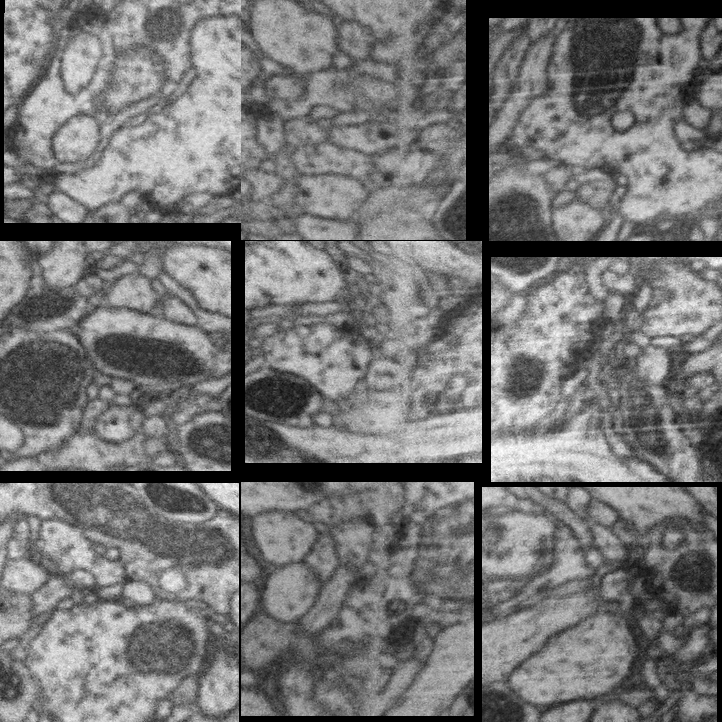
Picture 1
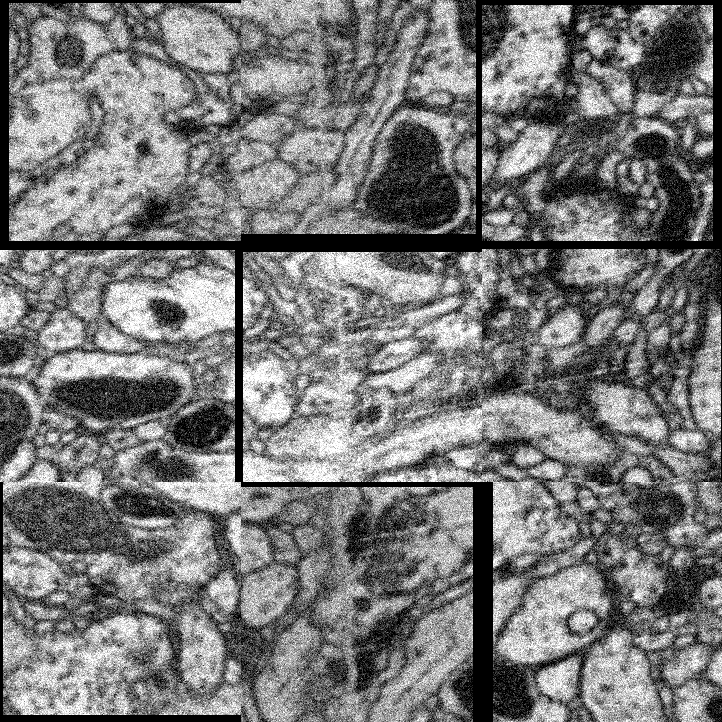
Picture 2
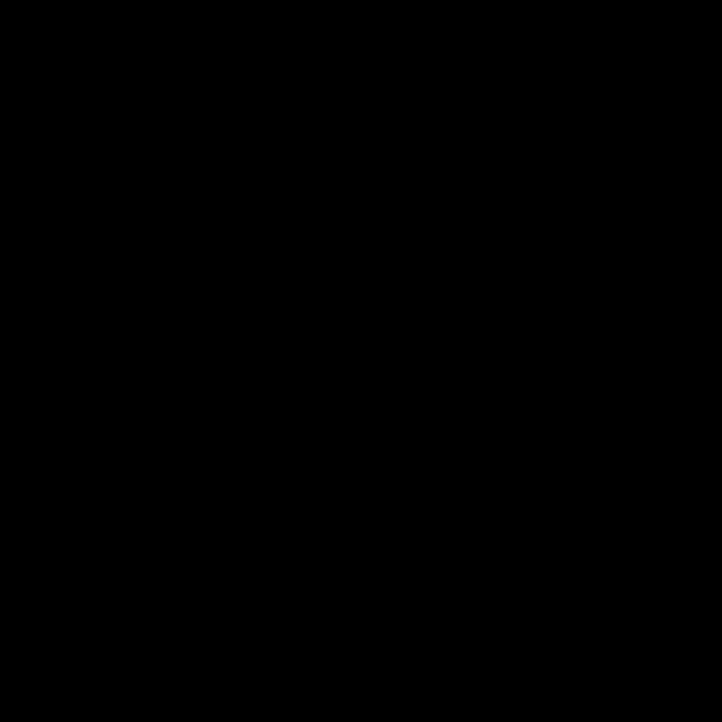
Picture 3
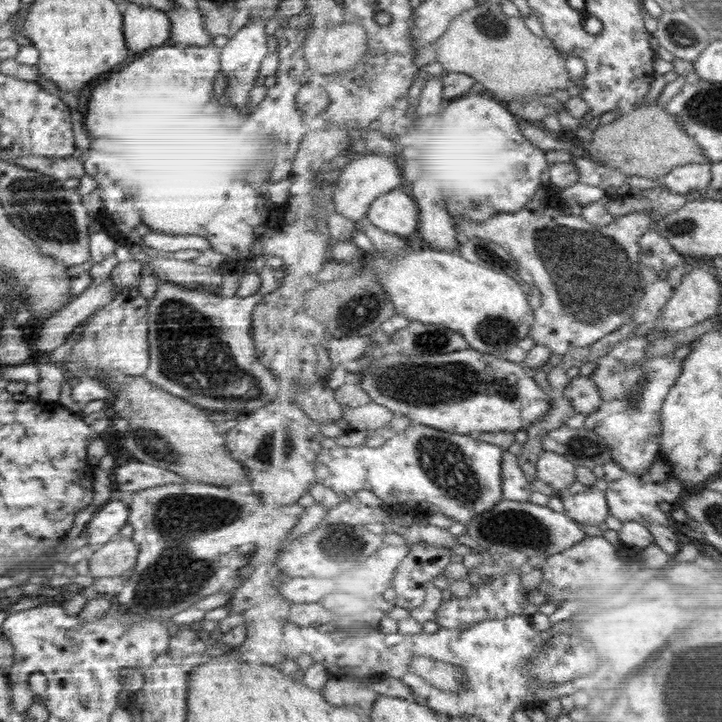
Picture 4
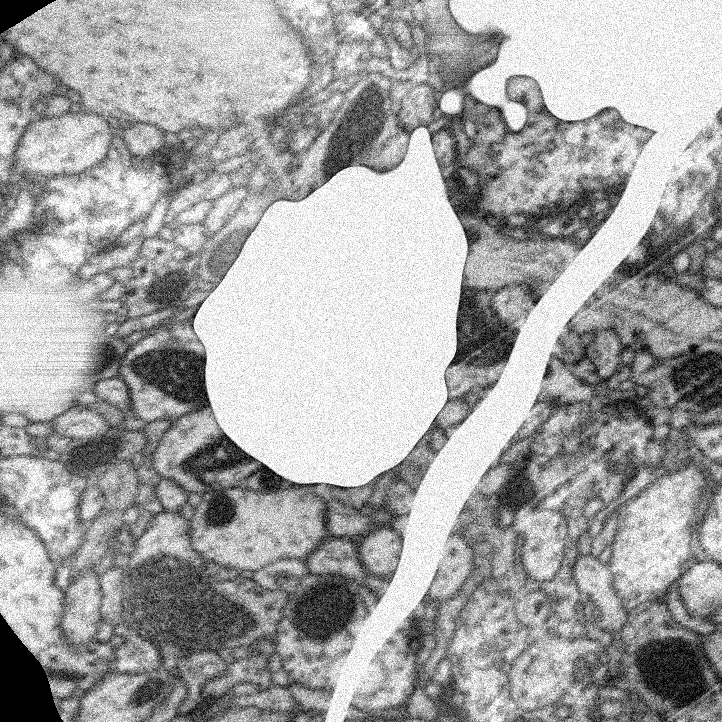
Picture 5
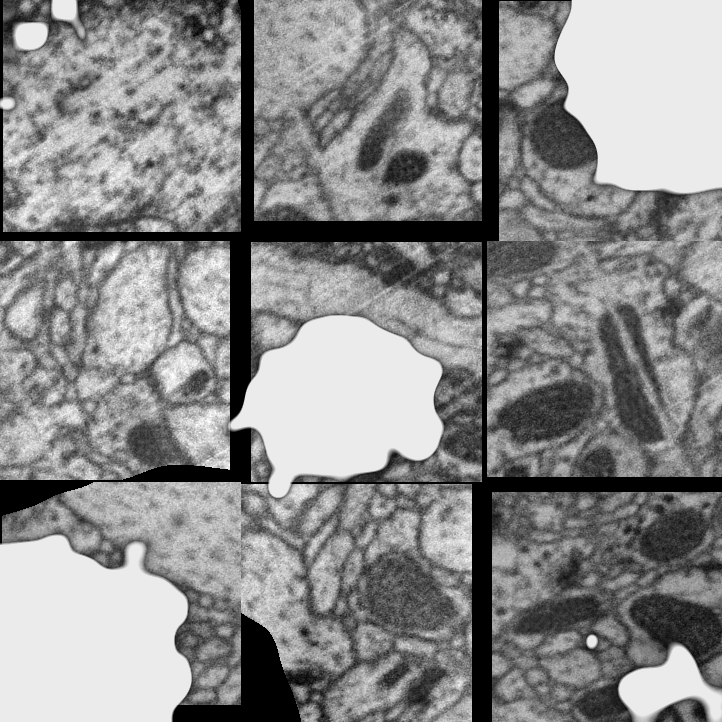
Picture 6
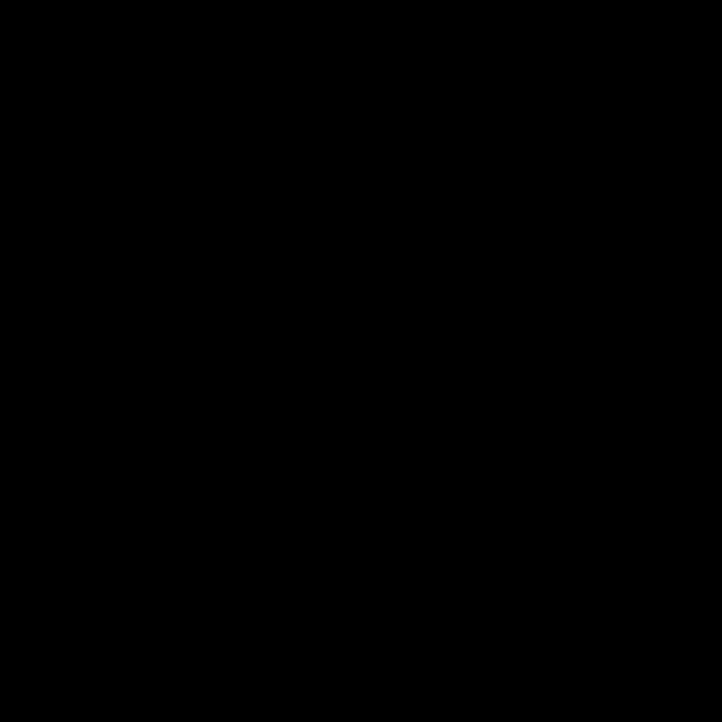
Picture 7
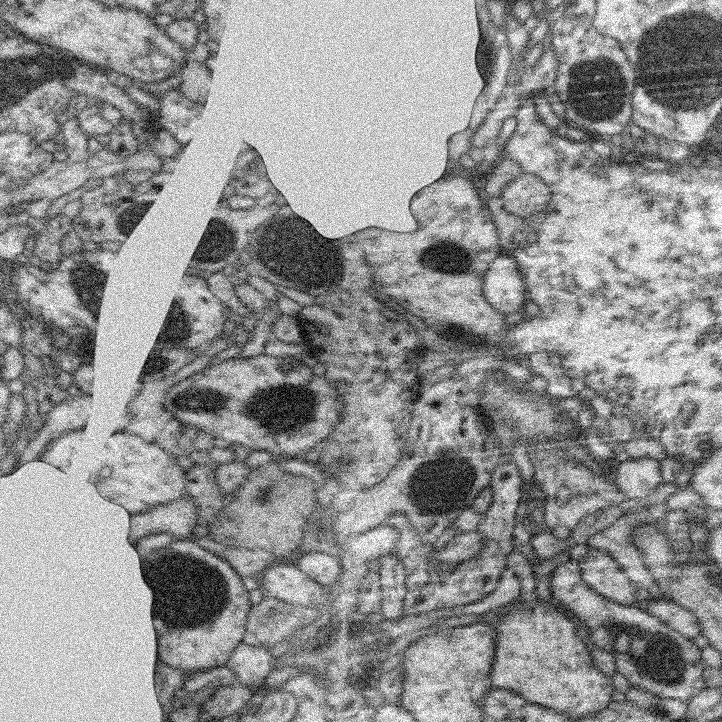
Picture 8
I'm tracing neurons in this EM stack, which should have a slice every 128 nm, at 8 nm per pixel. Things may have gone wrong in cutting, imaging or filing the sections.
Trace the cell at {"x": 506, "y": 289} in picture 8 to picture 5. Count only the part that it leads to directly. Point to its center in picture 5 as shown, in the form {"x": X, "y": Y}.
{"x": 443, "y": 151}

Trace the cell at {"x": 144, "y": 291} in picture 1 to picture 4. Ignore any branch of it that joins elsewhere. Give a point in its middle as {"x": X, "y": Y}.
{"x": 559, "y": 474}

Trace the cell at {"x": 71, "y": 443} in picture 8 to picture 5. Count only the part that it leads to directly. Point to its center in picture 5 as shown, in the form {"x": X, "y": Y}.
{"x": 241, "y": 528}

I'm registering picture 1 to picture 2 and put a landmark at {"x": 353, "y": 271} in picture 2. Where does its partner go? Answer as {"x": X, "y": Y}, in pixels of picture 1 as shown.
{"x": 429, "y": 256}

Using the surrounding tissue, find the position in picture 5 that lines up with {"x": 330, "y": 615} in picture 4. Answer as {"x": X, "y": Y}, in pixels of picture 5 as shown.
{"x": 209, "y": 187}

